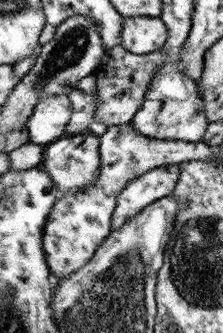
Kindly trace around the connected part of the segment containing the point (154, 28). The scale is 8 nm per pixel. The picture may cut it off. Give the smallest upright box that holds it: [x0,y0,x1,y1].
[120,16,169,54]

